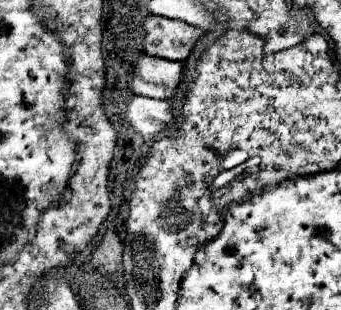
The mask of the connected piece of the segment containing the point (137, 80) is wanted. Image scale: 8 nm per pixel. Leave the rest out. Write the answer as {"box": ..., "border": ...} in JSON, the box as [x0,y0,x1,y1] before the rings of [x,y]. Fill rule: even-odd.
{"box":[131,56,183,98],"border":[[[143,56],[133,68],[131,90],[149,98],[173,98],[183,80],[183,70],[181,62]]]}

